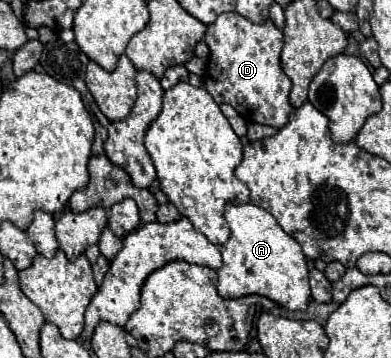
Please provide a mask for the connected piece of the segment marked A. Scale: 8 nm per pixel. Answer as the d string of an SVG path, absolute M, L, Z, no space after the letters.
M251 202L249 204L227 204L225 218L231 228L231 238L219 248L223 254L223 266L219 270L219 282L217 282L219 294L223 298L259 294L289 310L305 310L309 304L309 298L311 298L311 290L309 290L307 260L305 260L305 254L303 254L299 242L293 236L289 236L287 232L283 232L283 228L277 224L277 220L267 210L263 210Z

